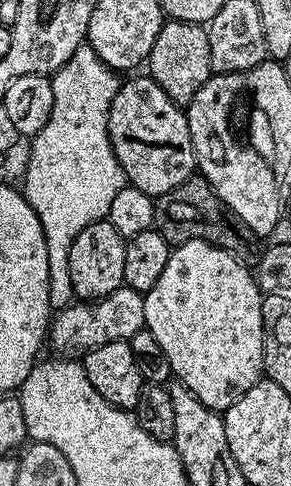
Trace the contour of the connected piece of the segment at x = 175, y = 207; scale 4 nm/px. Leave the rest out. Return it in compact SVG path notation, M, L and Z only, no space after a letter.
M177 182L172 188L161 191L157 195L158 217L156 225L158 229L168 236L168 240L175 244L185 244L195 240L212 242L222 249L233 252L237 257L250 264L261 263L264 257L264 242L259 235L253 234L248 228L248 224L241 218L235 216L230 207L216 192L216 188L208 190L206 200L190 202L180 196L182 186Z

